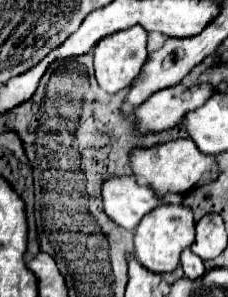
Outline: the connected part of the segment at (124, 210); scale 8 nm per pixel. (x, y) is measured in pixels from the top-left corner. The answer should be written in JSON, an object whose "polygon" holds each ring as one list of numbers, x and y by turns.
{"polygon":[[110,176,102,180,102,202,106,214,126,230,138,226,142,216,158,206,156,194,136,176]]}

